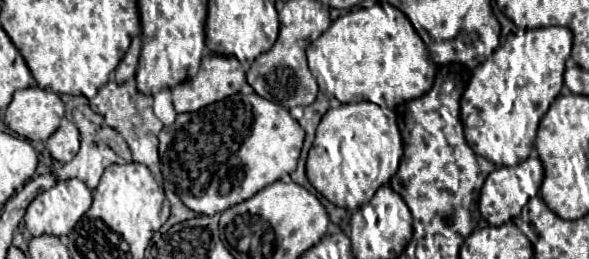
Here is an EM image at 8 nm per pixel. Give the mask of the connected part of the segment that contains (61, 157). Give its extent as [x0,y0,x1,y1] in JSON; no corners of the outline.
[45,120,79,162]

